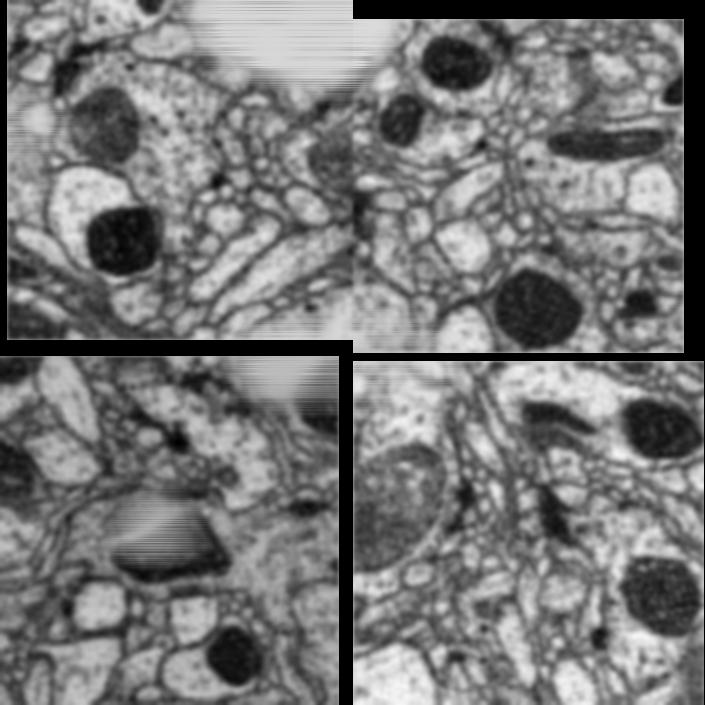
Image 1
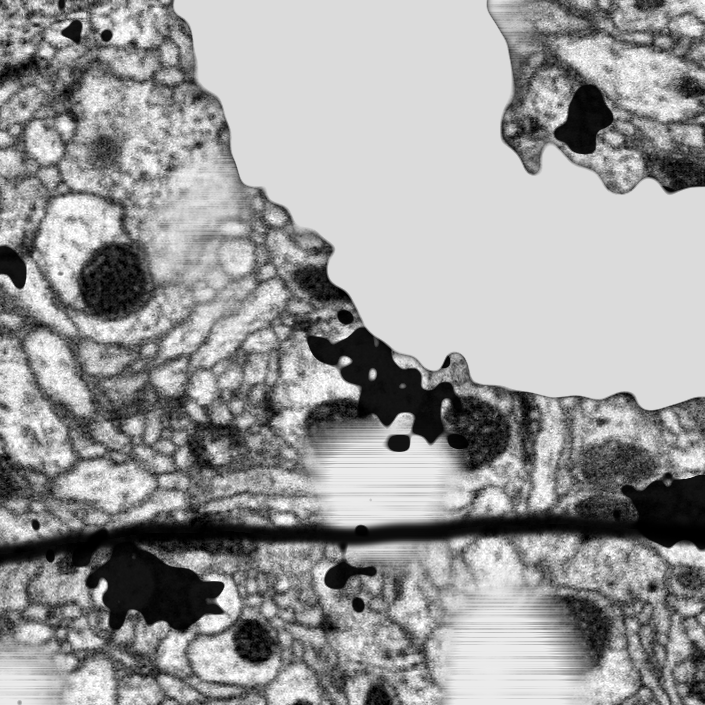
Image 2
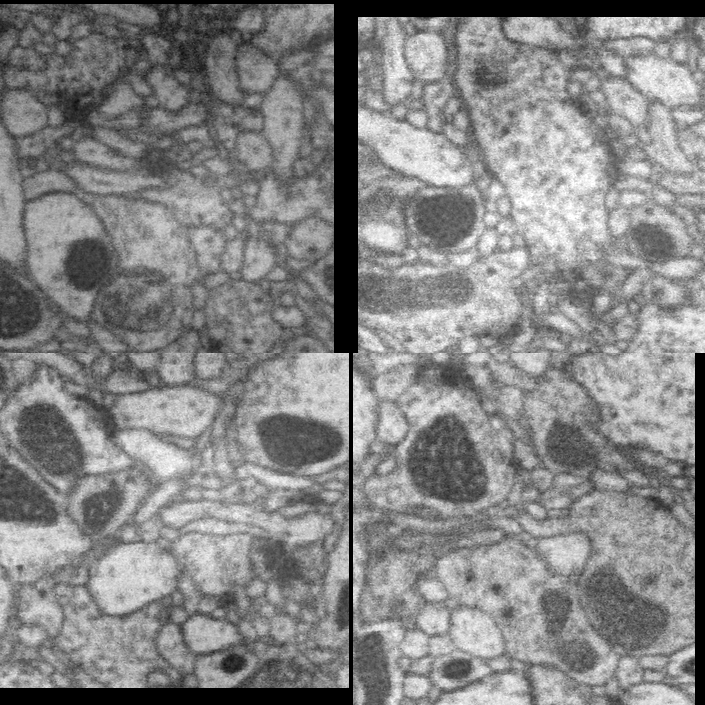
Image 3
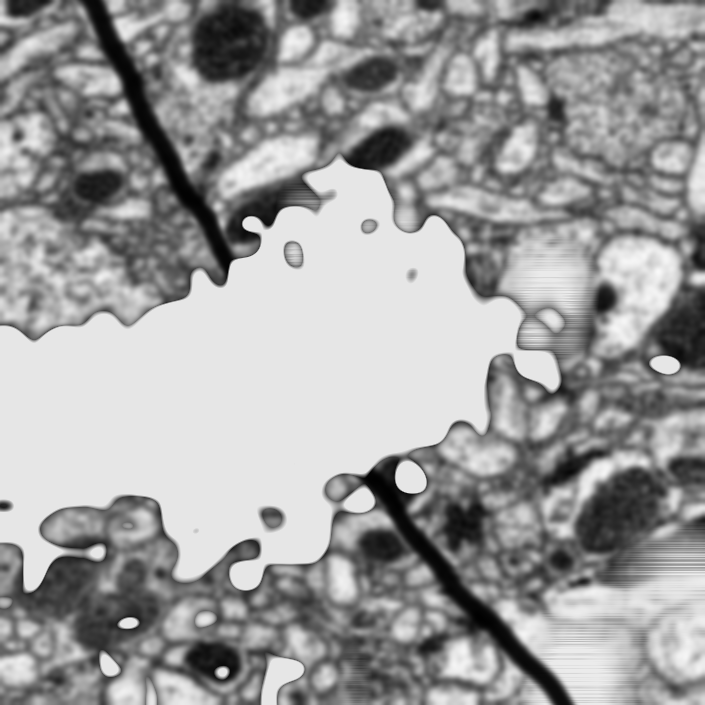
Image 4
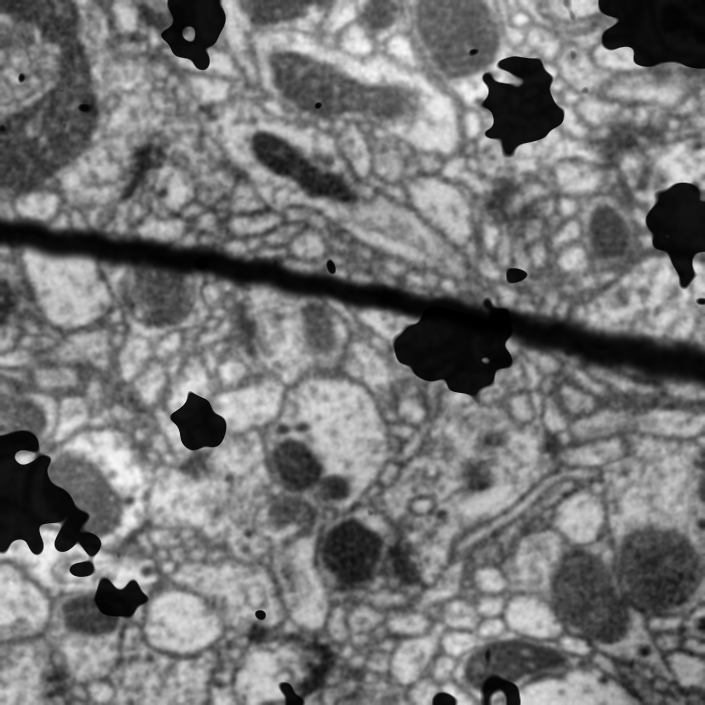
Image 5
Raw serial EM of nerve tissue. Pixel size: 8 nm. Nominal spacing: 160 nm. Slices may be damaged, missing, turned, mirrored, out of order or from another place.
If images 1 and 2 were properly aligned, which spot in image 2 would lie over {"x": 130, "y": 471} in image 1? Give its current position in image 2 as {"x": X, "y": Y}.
{"x": 145, "y": 494}

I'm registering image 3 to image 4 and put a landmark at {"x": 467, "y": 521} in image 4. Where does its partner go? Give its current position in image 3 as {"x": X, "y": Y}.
{"x": 201, "y": 477}

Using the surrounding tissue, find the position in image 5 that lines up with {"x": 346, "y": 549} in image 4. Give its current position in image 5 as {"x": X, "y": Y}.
{"x": 378, "y": 545}

